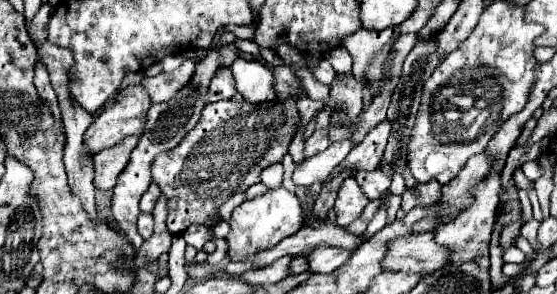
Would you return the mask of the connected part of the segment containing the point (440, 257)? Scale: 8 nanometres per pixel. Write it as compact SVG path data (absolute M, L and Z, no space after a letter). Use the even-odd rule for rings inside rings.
M413 233L411 237L399 237L387 253L387 269L403 273L433 273L449 263L453 251L437 245L433 233Z

